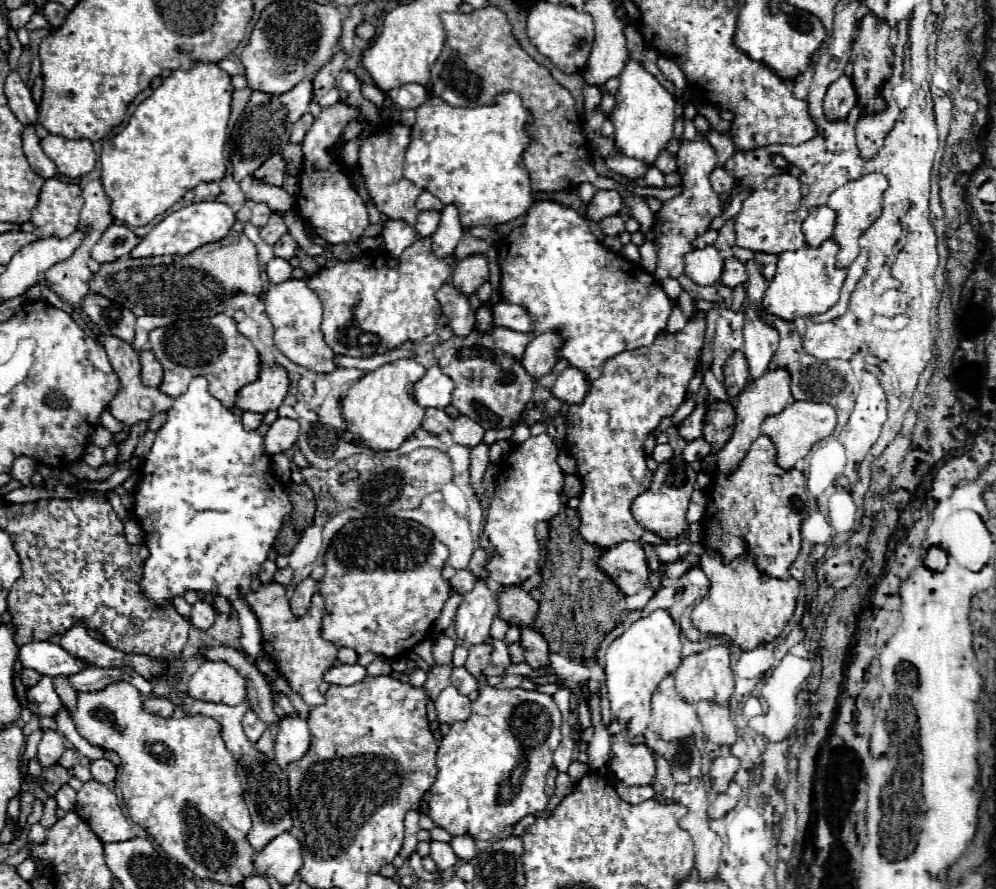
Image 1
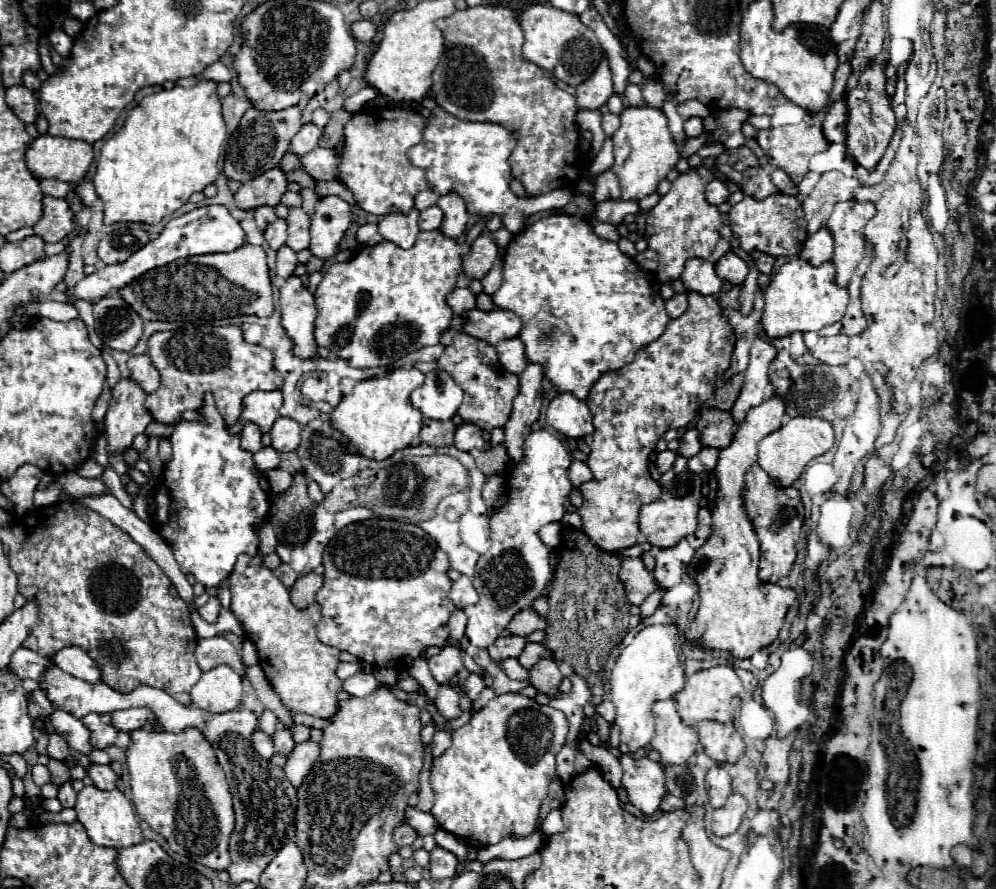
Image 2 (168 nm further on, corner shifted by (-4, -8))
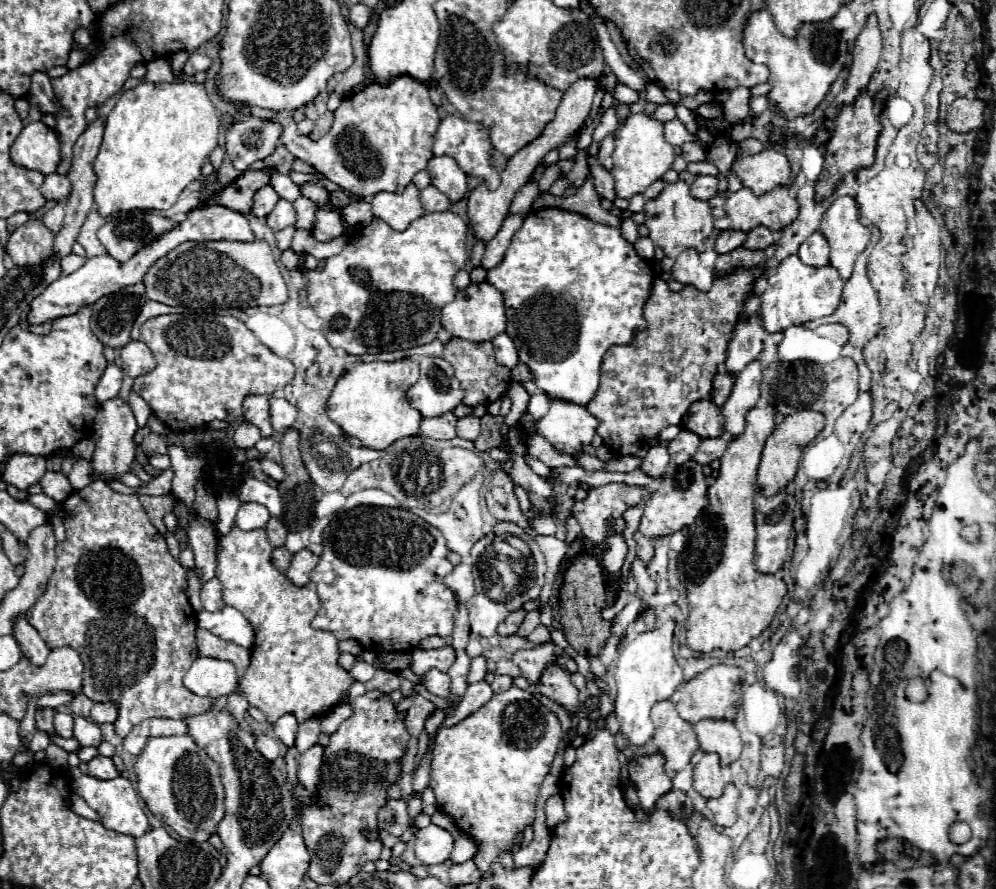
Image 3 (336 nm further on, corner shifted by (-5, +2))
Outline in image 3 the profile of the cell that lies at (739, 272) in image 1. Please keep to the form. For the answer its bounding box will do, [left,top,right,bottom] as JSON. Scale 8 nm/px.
[716,230,746,254]

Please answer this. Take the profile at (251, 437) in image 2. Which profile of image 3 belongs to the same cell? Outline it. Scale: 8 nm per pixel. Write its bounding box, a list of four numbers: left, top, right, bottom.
[234,422,260,450]

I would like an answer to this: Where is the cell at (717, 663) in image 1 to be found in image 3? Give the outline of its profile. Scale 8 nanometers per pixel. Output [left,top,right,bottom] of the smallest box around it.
[676,664,744,724]

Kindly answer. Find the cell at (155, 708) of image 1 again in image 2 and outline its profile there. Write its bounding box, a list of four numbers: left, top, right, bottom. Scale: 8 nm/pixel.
[111,708,155,732]

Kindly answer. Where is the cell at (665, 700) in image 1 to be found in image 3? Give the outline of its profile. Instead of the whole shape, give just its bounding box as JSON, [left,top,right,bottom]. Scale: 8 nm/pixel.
[652,700,698,774]

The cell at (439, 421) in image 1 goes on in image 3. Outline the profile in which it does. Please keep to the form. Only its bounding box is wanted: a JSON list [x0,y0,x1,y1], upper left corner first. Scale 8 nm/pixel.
[422,412,458,440]

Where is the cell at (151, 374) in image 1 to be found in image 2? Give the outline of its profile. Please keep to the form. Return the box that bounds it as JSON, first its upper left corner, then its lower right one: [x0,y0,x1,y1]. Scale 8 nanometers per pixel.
[127,354,159,392]

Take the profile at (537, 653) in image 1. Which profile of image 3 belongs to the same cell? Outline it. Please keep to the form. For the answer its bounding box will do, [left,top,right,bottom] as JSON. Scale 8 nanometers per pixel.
[536,664,580,712]

